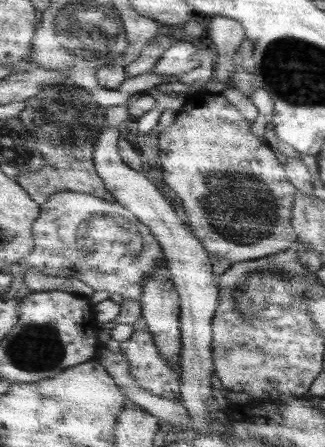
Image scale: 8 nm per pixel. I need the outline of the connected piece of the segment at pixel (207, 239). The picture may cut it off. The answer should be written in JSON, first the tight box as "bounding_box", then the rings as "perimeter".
{"bounding_box":[159,90,297,264],"perimeter":[[[195,90],[191,96],[195,102],[185,102],[177,120],[163,134],[159,134],[159,166],[163,180],[177,192],[189,228],[207,246],[207,252],[213,260],[227,260],[229,264],[263,260],[267,256],[277,256],[279,252],[293,250],[297,236],[291,226],[291,216],[297,188],[287,180],[285,166],[273,158],[271,168],[273,154],[263,154],[263,138],[251,130],[255,122],[247,120],[221,94]]]}

